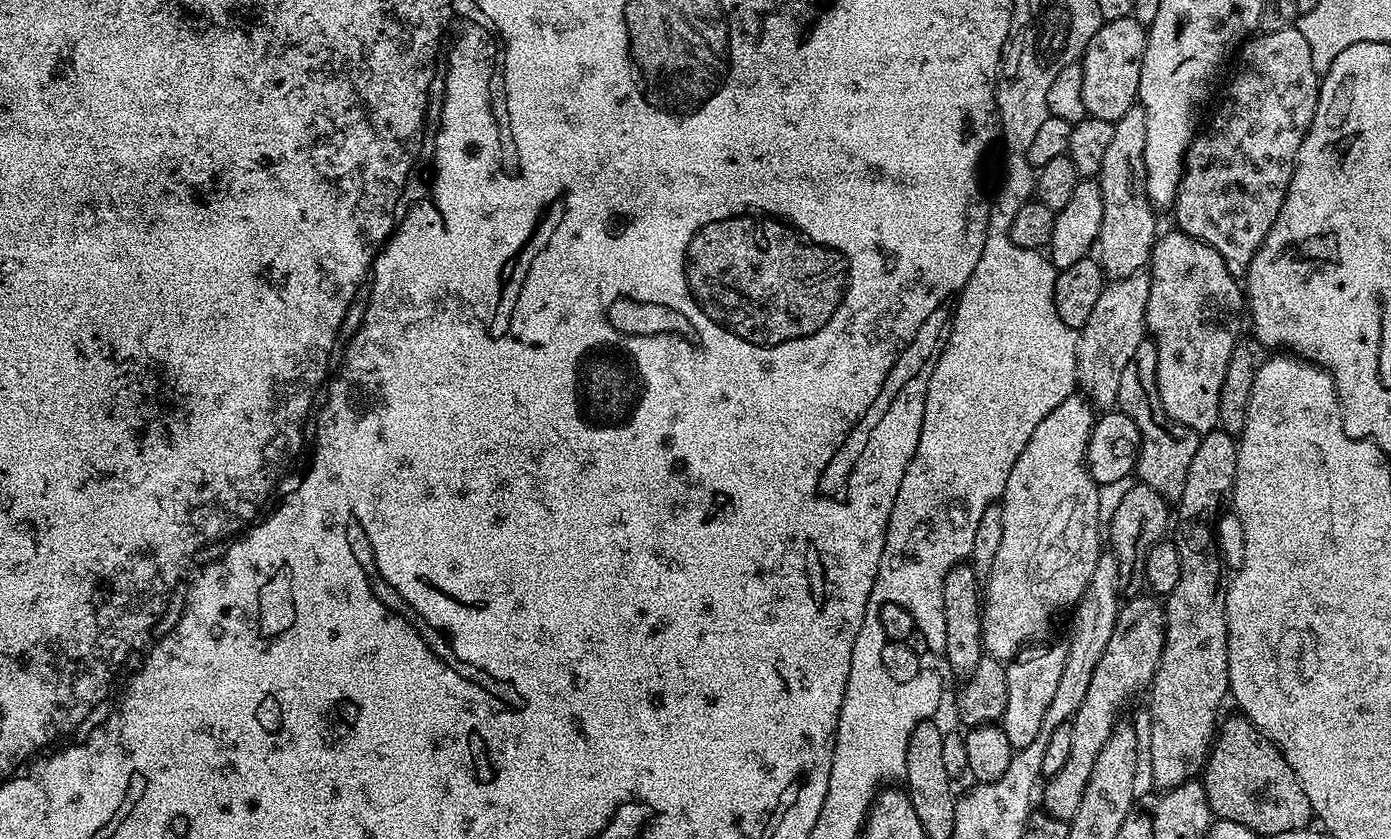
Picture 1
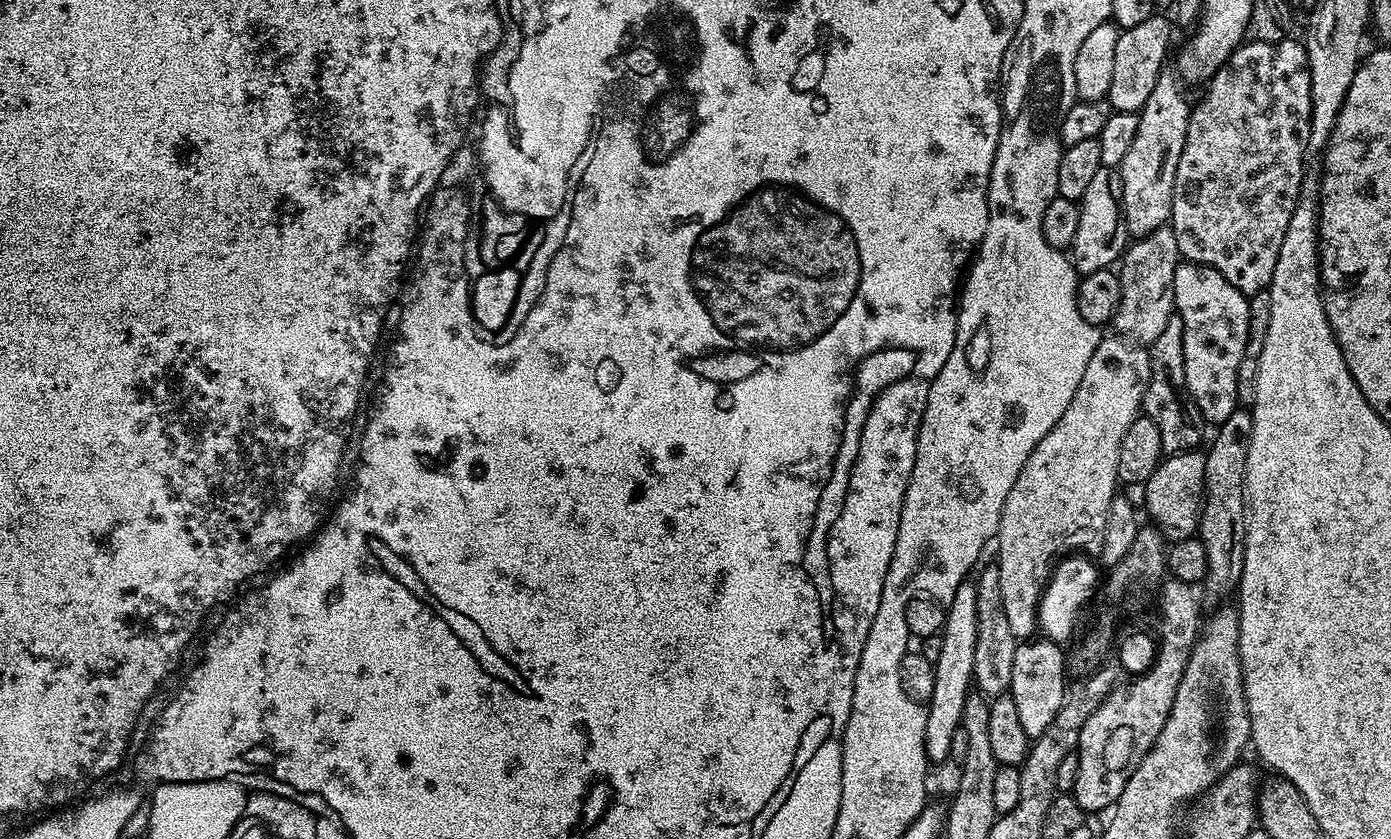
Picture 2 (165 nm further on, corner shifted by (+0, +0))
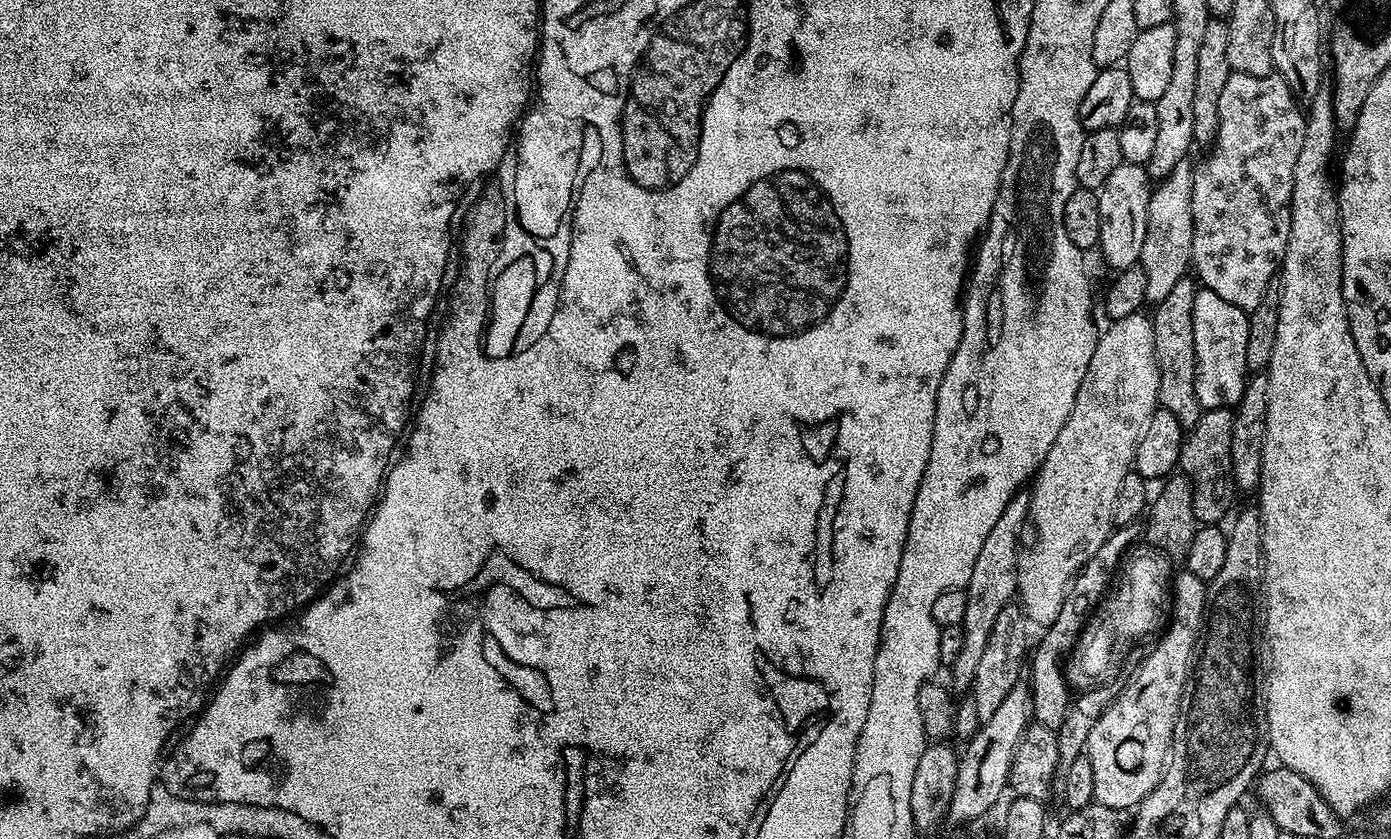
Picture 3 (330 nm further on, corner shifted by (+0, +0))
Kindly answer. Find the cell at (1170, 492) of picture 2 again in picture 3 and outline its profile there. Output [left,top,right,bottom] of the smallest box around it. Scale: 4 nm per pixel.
[1179,408,1238,525]

